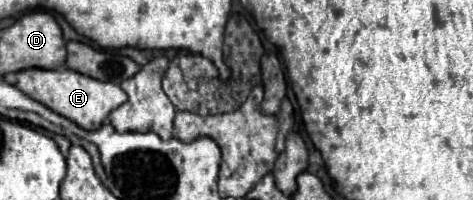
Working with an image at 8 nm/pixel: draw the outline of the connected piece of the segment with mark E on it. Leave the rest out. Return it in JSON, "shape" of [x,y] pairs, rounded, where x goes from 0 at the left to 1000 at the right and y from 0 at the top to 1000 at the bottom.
{"shape":[[[63,345],[63,355],[42,355],[34,365],[38,405],[34,435],[59,475],[63,495],[97,525],[101,545],[110,545],[114,565],[156,605],[165,635],[182,645],[182,655],[199,655],[207,645],[233,555],[241,555],[245,535],[254,535],[271,475],[262,465],[262,445],[245,415],[220,415],[195,385],[178,385],[152,345],[114,345],[114,355],[93,355],[93,345]]]}

